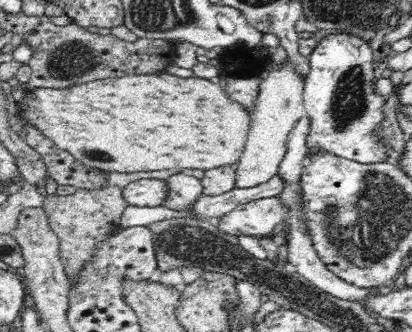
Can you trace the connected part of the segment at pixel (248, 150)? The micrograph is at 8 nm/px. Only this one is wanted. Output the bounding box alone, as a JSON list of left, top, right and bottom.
[224,49,306,189]

